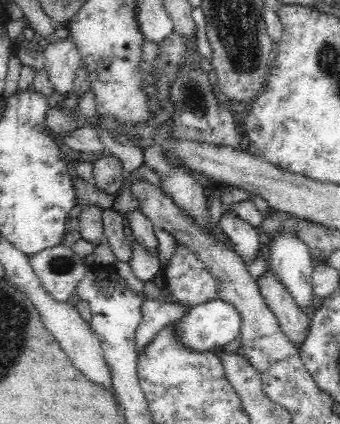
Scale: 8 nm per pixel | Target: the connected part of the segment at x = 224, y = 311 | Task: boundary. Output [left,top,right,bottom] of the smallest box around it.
[177,298,241,351]

